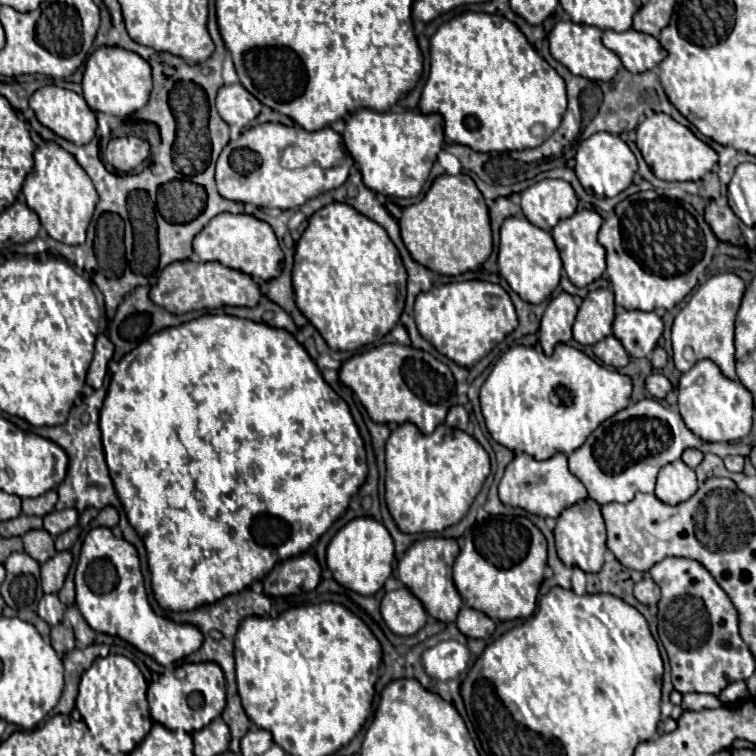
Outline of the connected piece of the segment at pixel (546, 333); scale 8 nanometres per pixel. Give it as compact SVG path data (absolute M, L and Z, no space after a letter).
M560 293L548 303L538 331L540 345L546 355L552 355L558 343L568 343L572 339L572 325L574 325L576 311L578 305L574 297L568 293Z

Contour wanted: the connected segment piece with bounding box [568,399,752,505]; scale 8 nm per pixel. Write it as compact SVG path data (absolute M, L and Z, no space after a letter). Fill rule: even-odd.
M640 399L630 403L626 409L618 411L610 419L606 419L574 453L568 455L570 471L584 483L588 489L588 497L600 505L618 501L628 503L634 499L638 491L654 493L656 475L660 467L680 459L682 451L688 447L708 449L720 457L739 454L744 457L751 452L751 445L743 443L702 443L688 431L678 411L664 407L656 399ZM614 455L614 459L612 459Z

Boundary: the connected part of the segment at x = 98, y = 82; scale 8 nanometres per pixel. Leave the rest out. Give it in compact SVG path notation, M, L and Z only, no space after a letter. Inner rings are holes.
M100 47L86 63L82 79L82 95L92 111L110 113L116 117L130 117L148 103L152 91L150 65L132 51L120 47Z

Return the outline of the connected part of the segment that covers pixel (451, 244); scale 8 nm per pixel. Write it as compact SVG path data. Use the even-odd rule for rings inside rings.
M440 175L420 203L402 211L400 229L410 257L440 275L462 275L478 269L492 253L492 229L482 193L468 175Z

